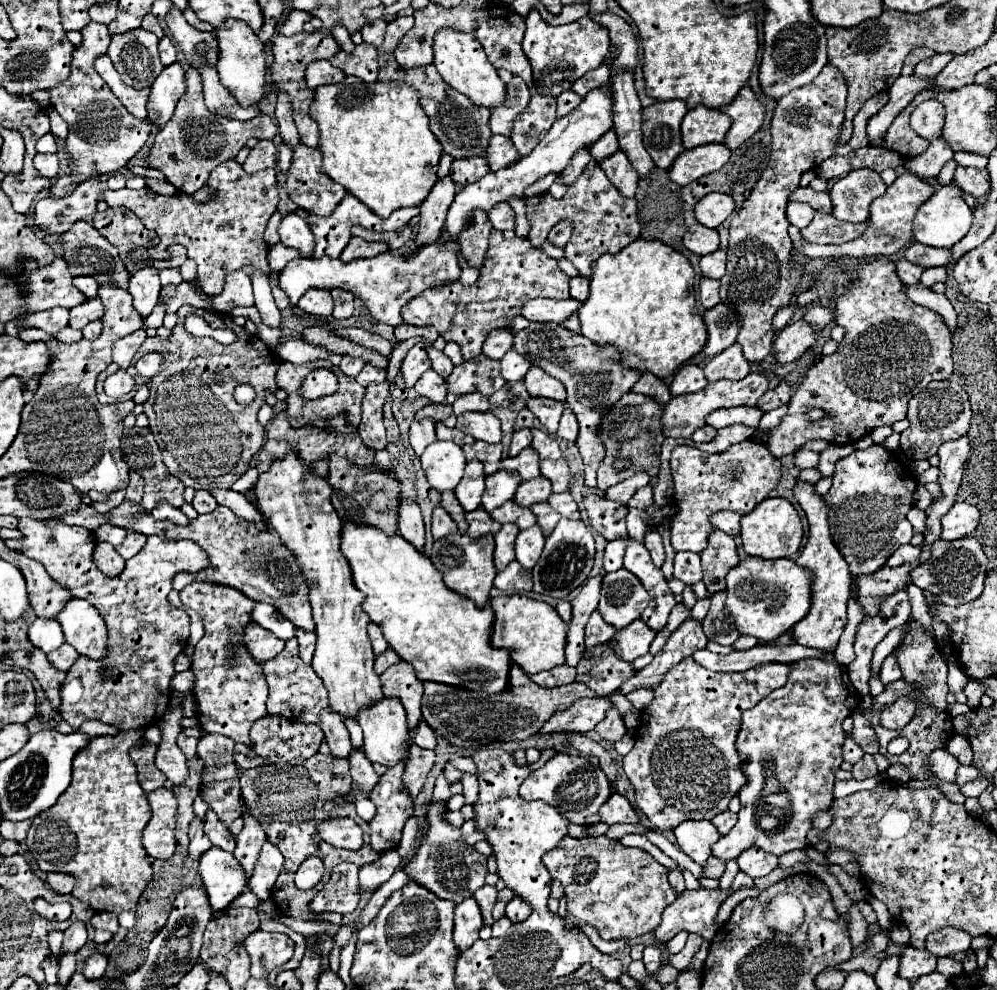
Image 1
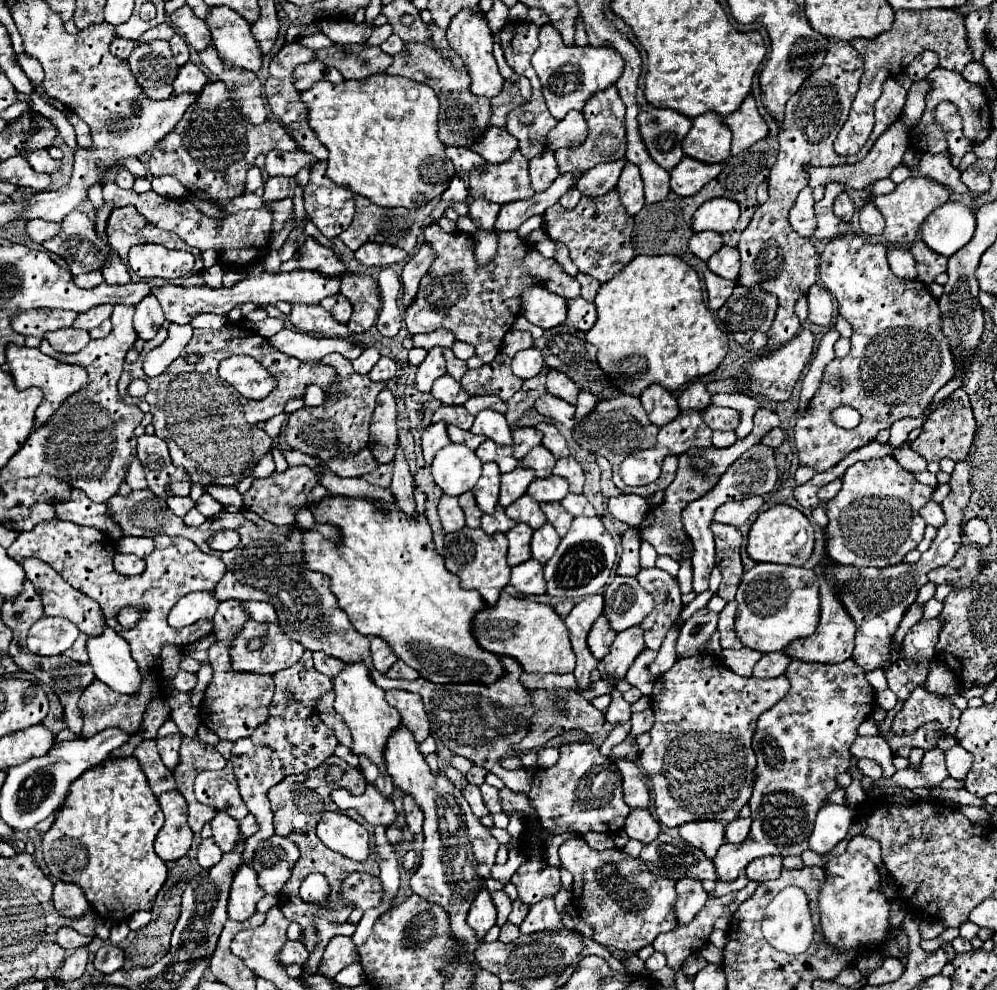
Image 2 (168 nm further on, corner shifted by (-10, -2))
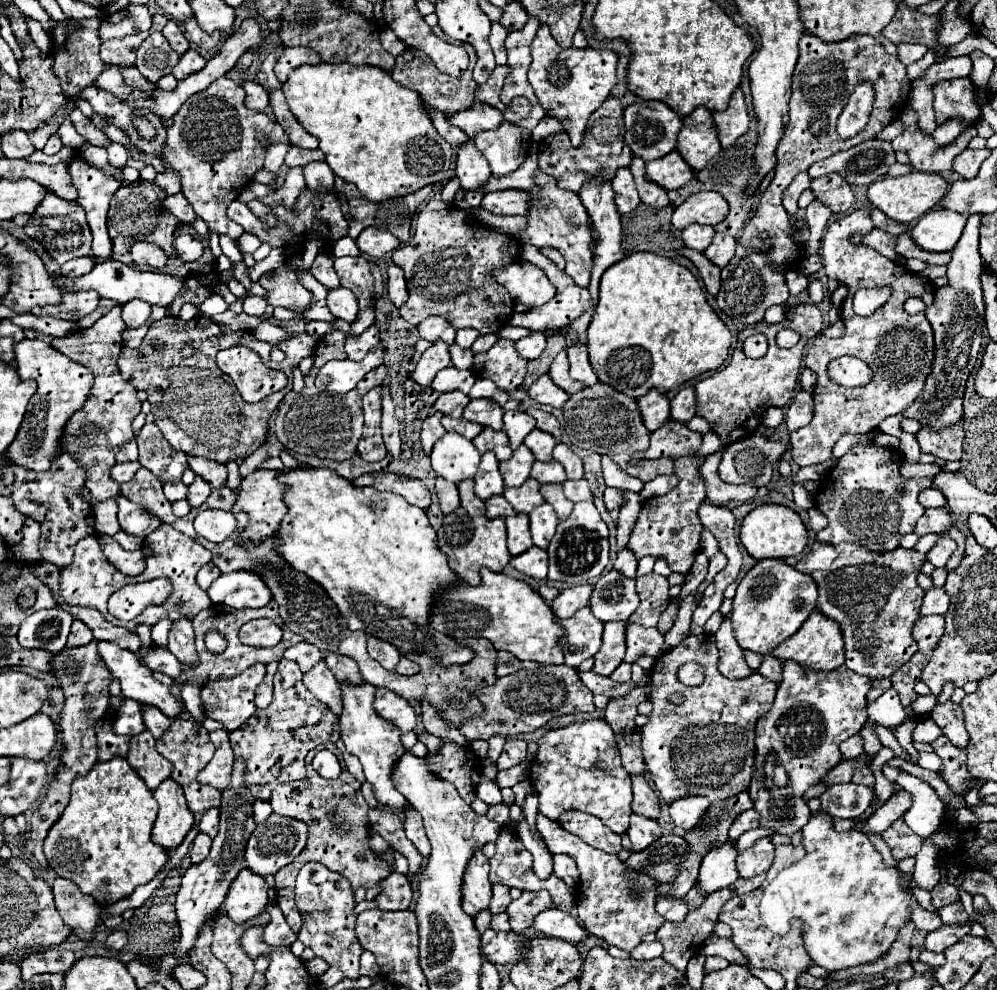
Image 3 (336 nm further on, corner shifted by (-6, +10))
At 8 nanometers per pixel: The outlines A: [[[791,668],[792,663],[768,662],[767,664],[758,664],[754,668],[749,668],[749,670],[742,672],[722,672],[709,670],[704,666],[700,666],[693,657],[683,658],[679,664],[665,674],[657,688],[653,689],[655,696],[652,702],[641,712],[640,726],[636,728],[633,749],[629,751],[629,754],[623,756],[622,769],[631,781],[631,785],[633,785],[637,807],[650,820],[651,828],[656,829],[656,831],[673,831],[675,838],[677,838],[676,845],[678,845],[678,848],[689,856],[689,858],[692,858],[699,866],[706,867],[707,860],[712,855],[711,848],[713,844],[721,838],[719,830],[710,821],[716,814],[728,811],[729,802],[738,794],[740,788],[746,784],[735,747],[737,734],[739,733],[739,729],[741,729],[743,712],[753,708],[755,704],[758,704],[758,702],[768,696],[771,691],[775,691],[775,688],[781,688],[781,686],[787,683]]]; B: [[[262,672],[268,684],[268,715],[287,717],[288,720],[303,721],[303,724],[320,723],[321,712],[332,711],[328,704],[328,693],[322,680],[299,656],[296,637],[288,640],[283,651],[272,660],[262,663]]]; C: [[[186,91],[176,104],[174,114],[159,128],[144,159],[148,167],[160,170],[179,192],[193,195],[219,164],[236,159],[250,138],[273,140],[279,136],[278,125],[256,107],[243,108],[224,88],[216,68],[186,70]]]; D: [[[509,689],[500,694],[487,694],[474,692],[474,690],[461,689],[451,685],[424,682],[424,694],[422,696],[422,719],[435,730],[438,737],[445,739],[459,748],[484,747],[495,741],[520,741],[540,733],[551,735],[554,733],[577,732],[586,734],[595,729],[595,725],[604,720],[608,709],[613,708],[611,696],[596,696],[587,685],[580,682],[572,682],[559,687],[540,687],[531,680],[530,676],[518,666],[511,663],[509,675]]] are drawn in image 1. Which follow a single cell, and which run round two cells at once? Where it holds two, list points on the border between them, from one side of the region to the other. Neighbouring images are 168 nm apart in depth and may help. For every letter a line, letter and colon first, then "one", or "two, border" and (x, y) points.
A: two, border (709, 821), (707, 819), (686, 819), (673, 830)
B: one
C: two, border (200, 71), (203, 103), (210, 111), (217, 115), (239, 120), (250, 119), (259, 113)
D: two, border (595, 696), (583, 696), (568, 707), (560, 708), (541, 726), (540, 732)

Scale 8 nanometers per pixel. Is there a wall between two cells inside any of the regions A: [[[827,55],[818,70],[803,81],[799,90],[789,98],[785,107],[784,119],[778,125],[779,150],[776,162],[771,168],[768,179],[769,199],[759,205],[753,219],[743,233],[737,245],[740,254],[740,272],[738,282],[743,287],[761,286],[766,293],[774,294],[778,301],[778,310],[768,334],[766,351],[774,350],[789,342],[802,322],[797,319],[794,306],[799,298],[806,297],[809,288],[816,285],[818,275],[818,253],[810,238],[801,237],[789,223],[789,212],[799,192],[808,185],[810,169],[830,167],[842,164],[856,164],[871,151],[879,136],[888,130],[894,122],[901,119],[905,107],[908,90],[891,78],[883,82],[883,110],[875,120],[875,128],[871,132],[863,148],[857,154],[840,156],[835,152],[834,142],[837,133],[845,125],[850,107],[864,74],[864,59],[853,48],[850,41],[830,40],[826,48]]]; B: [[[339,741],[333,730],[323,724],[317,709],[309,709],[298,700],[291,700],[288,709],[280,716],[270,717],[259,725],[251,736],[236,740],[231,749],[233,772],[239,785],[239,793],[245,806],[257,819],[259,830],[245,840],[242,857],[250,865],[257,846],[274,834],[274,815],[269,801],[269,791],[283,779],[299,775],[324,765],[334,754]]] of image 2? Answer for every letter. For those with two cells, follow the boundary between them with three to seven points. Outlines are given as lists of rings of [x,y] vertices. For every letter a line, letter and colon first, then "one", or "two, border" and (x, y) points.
A: one
B: one

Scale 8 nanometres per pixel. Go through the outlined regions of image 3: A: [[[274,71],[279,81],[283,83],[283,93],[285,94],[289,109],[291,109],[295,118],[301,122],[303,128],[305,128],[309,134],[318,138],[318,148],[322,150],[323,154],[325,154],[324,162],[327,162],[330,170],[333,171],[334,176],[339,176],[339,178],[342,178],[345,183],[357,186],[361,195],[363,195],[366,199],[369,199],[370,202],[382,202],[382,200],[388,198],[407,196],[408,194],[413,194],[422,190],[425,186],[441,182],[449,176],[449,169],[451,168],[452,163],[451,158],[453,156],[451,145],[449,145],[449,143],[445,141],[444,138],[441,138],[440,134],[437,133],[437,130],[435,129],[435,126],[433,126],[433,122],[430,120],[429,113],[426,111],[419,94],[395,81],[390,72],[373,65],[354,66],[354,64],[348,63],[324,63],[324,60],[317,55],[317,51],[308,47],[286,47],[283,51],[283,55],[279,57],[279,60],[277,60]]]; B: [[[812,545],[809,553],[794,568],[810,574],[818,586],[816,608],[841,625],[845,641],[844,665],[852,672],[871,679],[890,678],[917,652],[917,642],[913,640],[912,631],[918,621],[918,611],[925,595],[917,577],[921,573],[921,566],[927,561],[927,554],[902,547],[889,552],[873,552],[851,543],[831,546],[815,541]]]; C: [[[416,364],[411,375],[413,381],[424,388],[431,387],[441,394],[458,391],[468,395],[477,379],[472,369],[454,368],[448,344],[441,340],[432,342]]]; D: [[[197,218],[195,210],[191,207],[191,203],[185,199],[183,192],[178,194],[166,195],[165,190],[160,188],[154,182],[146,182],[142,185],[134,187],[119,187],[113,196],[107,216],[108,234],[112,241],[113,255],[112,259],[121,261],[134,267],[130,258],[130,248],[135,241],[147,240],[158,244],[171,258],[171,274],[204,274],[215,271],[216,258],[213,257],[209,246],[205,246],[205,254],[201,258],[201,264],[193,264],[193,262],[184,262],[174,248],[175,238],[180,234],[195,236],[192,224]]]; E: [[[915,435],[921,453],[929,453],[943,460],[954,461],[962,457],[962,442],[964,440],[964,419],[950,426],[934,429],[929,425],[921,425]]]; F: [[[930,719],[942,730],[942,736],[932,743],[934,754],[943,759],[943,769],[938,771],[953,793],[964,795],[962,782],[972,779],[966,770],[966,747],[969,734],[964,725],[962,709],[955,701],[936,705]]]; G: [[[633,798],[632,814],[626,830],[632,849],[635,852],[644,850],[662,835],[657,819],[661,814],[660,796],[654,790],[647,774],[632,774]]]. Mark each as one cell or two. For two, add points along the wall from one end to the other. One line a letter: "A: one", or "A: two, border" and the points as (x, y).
A: two, border (323, 63), (305, 63), (297, 67), (283, 83)
B: one
C: two, border (452, 365), (443, 367), (434, 376), (430, 386)
D: two, border (165, 194), (161, 200), (161, 207), (183, 224), (191, 225)
E: one
F: two, border (943, 735), (959, 747), (965, 749)
G: two, border (632, 812), (635, 811), (656, 819)

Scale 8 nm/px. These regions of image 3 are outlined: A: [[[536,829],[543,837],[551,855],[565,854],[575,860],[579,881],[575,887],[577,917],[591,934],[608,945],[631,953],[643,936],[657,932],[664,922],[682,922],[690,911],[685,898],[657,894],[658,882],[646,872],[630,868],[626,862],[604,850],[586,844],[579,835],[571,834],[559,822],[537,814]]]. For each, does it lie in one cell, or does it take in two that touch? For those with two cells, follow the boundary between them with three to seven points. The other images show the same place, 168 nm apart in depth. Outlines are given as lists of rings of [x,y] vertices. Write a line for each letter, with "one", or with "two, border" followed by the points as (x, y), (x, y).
A: two, border (658, 895), (655, 898), (654, 909), (666, 920)

